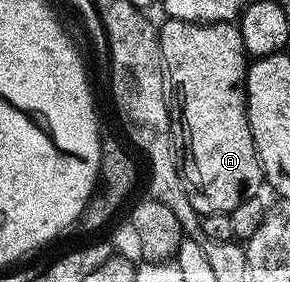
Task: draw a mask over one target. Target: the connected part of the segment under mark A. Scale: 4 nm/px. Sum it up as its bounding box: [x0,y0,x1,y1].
[158,19,265,217]

